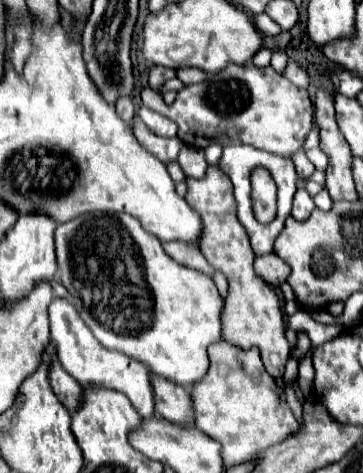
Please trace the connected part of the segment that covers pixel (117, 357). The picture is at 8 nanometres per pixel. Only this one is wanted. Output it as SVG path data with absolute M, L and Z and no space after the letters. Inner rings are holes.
M54 298L48 306L50 314L50 340L56 350L56 356L64 370L74 376L82 386L98 384L112 390L126 394L132 406L140 412L142 418L154 414L154 400L152 400L152 386L150 386L150 372L138 360L124 356L116 350L106 350L88 330L88 326L80 320L76 308L66 298Z

